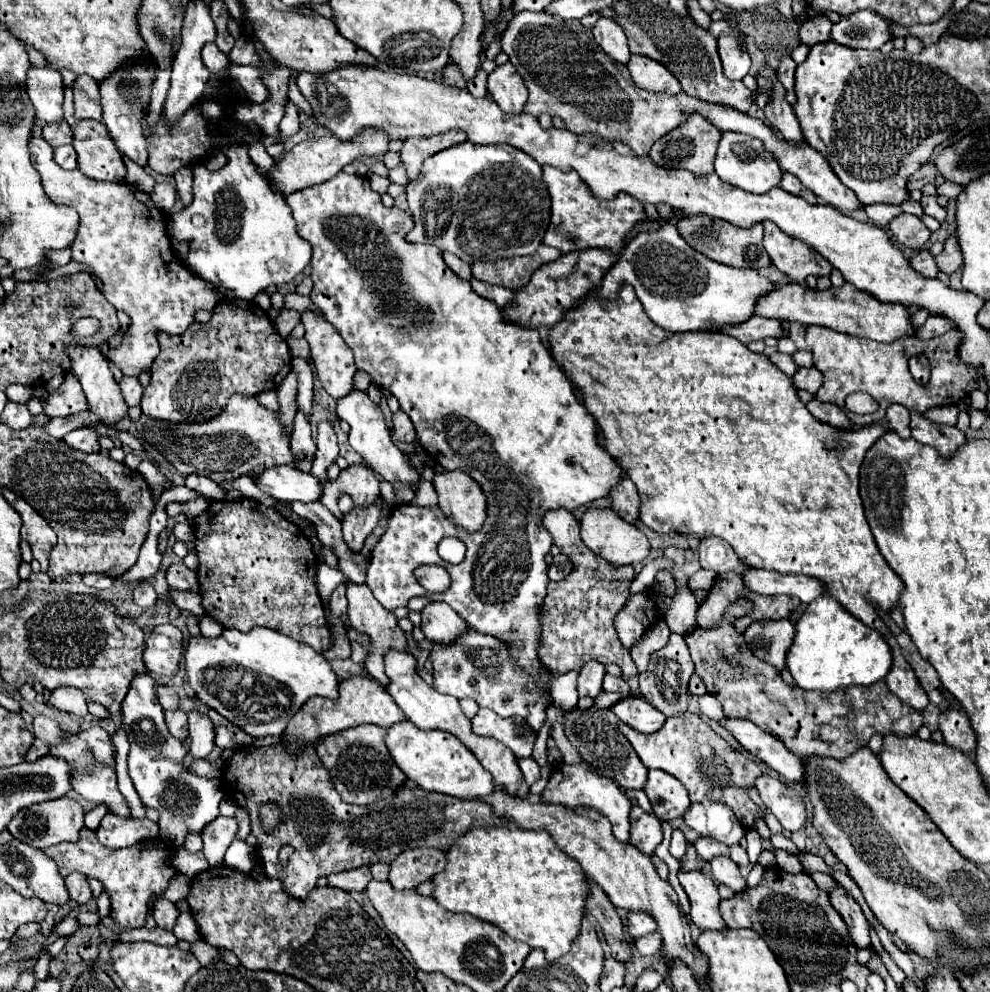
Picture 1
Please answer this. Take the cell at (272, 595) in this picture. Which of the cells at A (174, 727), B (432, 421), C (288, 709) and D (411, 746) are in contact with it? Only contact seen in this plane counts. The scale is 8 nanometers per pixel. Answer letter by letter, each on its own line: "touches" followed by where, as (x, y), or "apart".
A: apart
B: apart
C: touches (278, 632)
D: apart

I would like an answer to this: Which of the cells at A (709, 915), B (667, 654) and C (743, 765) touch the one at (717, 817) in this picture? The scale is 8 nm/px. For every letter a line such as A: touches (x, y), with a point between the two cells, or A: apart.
A: apart
B: apart
C: touches (724, 804)

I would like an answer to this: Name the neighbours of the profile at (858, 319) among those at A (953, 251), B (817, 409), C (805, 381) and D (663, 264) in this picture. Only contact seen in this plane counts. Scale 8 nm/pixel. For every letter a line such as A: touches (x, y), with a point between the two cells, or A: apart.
A: apart
B: apart
C: apart
D: touches (760, 297)

